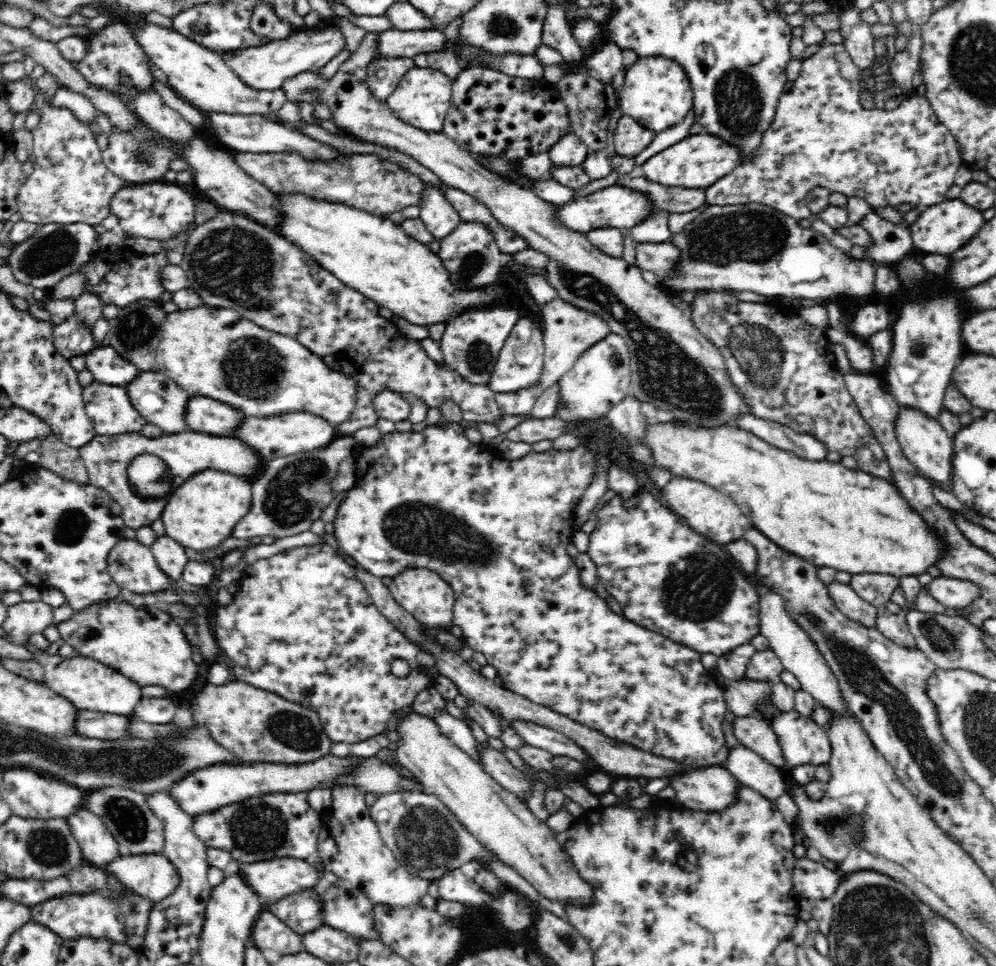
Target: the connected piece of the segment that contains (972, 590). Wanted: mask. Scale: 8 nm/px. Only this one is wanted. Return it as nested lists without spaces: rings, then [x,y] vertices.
[[[936,577],[927,586],[932,598],[940,601],[948,612],[967,607],[980,594],[980,587],[968,580]]]

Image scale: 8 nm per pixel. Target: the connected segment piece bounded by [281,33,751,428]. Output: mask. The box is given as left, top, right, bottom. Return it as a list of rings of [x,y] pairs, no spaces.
[[[367,33],[360,47],[352,53],[348,60],[339,65],[338,72],[325,80],[319,72],[300,72],[292,81],[282,84],[281,90],[286,100],[297,104],[310,102],[313,106],[320,105],[332,113],[333,122],[352,138],[394,149],[429,168],[442,182],[466,192],[486,205],[492,215],[506,228],[514,229],[518,235],[528,241],[528,248],[534,248],[549,256],[549,263],[543,268],[548,283],[557,291],[558,297],[582,310],[593,312],[610,327],[610,333],[620,335],[630,351],[631,388],[630,394],[642,403],[650,403],[660,410],[673,414],[678,422],[698,426],[698,428],[716,428],[726,424],[736,425],[738,414],[751,414],[750,407],[744,403],[742,395],[732,386],[724,357],[720,351],[700,333],[692,319],[669,301],[664,290],[658,285],[649,284],[642,279],[641,269],[630,265],[623,258],[612,258],[596,248],[582,232],[576,232],[564,226],[557,218],[560,205],[542,200],[535,191],[527,186],[510,182],[489,168],[478,163],[470,153],[462,150],[455,140],[448,138],[443,131],[430,132],[416,128],[402,120],[384,101],[372,95],[368,87],[368,64],[376,57],[378,48],[378,33]]]

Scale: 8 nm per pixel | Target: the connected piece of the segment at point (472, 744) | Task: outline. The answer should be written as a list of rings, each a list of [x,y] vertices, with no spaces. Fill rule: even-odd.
[[[448,711],[437,712],[433,718],[439,726],[439,731],[450,739],[452,744],[461,748],[466,754],[470,755],[478,764],[482,766],[482,759],[480,753],[476,749],[476,739],[472,736],[472,731],[468,724],[462,719],[457,719],[450,715]]]

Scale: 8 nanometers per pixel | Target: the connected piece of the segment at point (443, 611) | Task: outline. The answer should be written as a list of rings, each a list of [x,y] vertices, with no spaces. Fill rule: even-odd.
[[[410,568],[392,577],[388,588],[396,602],[405,611],[408,611],[423,627],[426,628],[451,628],[453,626],[453,604],[455,594],[448,581],[438,573],[428,568]]]

